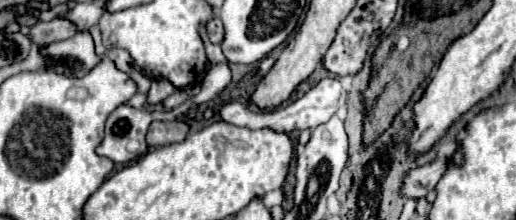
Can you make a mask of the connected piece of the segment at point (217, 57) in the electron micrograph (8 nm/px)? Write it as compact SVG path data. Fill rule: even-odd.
M201 24L199 27L200 35L204 41L205 51L208 60L211 63L222 63L226 61L226 58L220 48L220 45L211 44L206 34L205 25Z

